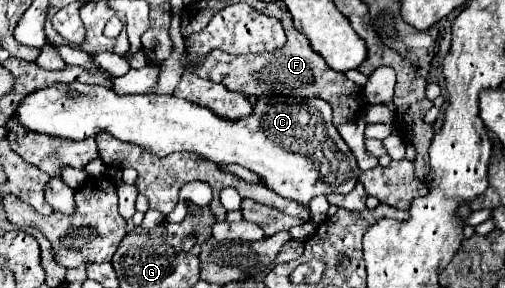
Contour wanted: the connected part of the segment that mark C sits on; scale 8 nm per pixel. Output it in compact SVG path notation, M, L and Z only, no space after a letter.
M54 84L50 88L38 90L24 98L24 102L16 110L16 118L32 132L60 136L68 140L84 140L88 136L96 136L100 132L108 132L122 142L130 142L142 146L142 150L168 156L178 150L198 152L204 158L216 164L240 164L252 172L256 172L264 184L284 198L292 198L308 206L310 198L318 194L348 194L360 176L356 166L356 158L338 134L332 124L332 108L328 102L320 98L286 98L286 96L262 96L254 102L254 112L248 118L238 122L226 122L218 118L214 112L192 104L188 100L176 96L156 96L156 94L128 94L118 96L114 90L104 86L88 86L88 84Z

